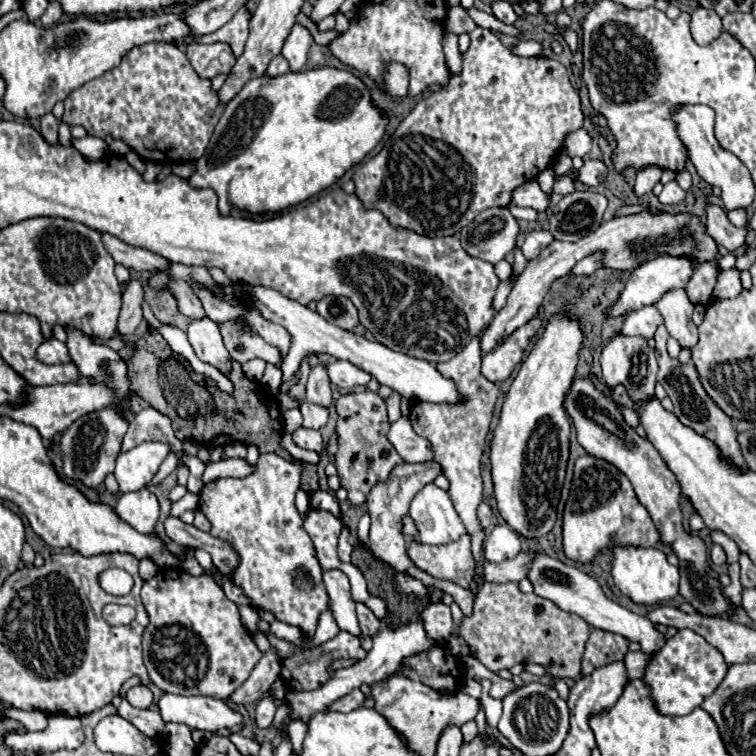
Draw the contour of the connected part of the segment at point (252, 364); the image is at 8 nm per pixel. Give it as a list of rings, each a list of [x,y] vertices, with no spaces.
[[[254,359],[241,364],[242,371],[244,371],[244,375],[246,375],[250,381],[260,381],[262,373],[264,373],[265,364],[261,359]]]

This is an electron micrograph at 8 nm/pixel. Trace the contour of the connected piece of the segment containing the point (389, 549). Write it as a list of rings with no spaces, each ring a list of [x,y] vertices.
[[[426,461],[426,463],[404,463],[400,467],[396,467],[392,471],[392,479],[388,483],[378,483],[370,495],[368,495],[368,513],[370,513],[370,541],[368,541],[368,549],[374,553],[376,559],[388,563],[390,567],[394,567],[396,571],[408,571],[410,575],[416,575],[418,579],[422,579],[430,589],[440,589],[444,593],[450,593],[454,597],[454,601],[460,605],[462,613],[464,615],[470,615],[472,613],[472,605],[474,605],[474,595],[468,591],[468,589],[462,589],[462,587],[456,587],[454,583],[448,583],[448,581],[438,581],[434,577],[430,577],[428,573],[420,571],[414,567],[412,559],[408,557],[406,553],[406,539],[404,535],[400,535],[400,519],[408,513],[408,507],[414,499],[414,495],[428,483],[432,483],[438,475],[442,473],[442,467],[440,463],[436,461]]]

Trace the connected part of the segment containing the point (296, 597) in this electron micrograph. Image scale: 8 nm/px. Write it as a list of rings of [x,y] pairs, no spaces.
[[[264,453],[260,455],[254,473],[242,479],[216,479],[202,487],[198,509],[212,523],[210,535],[222,539],[234,547],[238,553],[238,567],[232,571],[230,579],[242,589],[242,593],[252,601],[252,607],[260,611],[270,611],[282,623],[300,627],[304,639],[312,639],[318,617],[328,609],[328,593],[322,581],[322,567],[316,559],[316,551],[308,533],[304,531],[304,519],[294,505],[294,495],[300,485],[300,465],[298,461],[288,463],[278,455]]]

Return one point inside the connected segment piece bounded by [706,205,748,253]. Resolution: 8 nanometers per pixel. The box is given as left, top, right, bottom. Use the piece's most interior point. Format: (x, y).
(730, 237)

